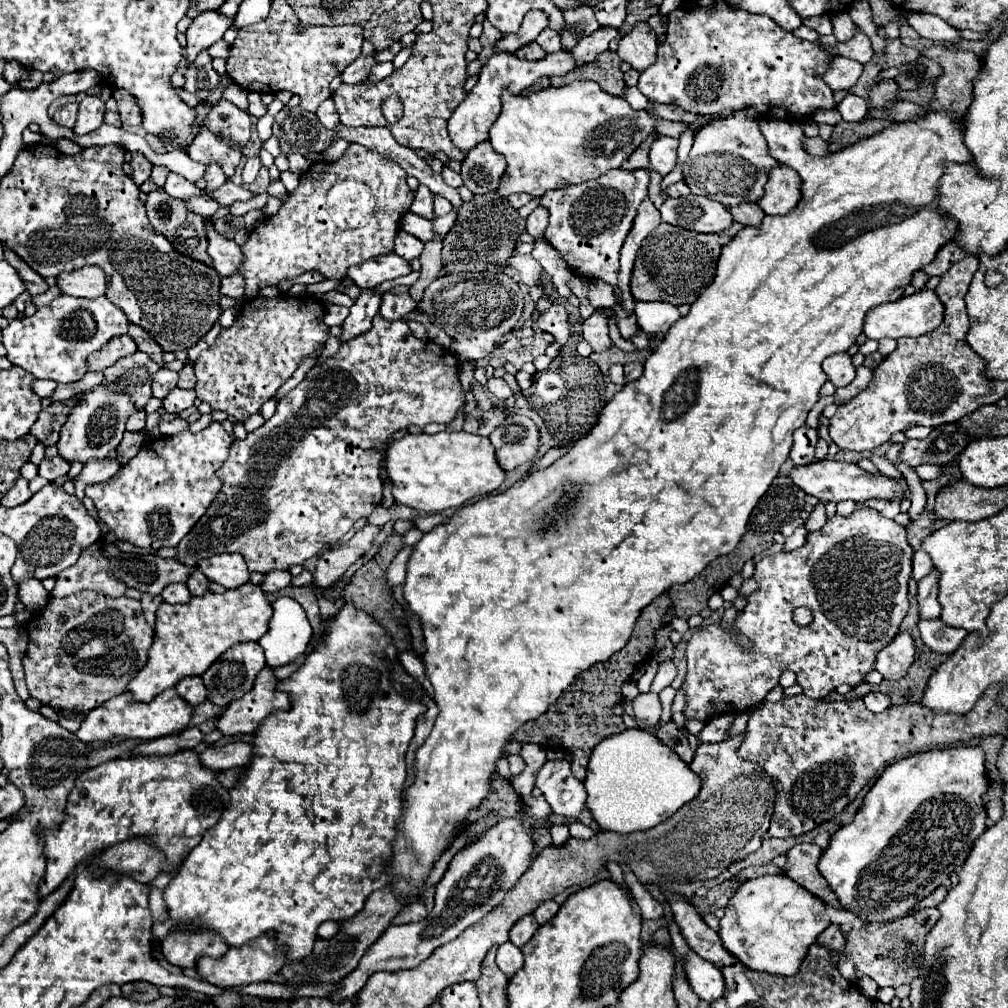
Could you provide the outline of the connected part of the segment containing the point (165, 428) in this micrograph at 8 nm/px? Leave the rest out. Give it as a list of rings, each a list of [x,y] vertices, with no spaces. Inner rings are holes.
[[[176,418],[171,422],[161,422],[161,434],[162,436],[173,436],[181,431],[188,430],[189,423],[181,418]]]

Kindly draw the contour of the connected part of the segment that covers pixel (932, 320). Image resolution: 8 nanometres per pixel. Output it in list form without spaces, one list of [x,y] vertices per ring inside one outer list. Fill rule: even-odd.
[[[921,290],[911,296],[903,296],[897,302],[881,304],[877,308],[871,308],[865,318],[865,336],[873,340],[881,338],[903,338],[903,336],[923,336],[931,330],[935,330],[943,322],[943,304],[939,302],[937,294],[933,290]]]

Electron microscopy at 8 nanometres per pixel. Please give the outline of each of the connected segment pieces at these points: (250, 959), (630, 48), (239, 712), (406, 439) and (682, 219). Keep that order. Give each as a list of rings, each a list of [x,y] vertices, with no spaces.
[[[265,934],[265,936],[253,938],[239,948],[231,946],[227,950],[227,954],[217,958],[217,960],[203,956],[195,962],[195,970],[203,980],[207,980],[209,984],[215,984],[215,986],[223,986],[223,988],[245,986],[245,984],[253,984],[253,982],[267,982],[283,966],[285,966],[285,956],[283,956],[283,952],[277,952],[275,934]]]
[[[637,22],[633,30],[619,40],[617,54],[635,70],[643,72],[657,56],[657,34],[647,22]]]
[[[263,668],[255,680],[255,686],[239,700],[233,700],[219,716],[217,730],[223,736],[251,734],[269,714],[287,708],[289,698],[281,698],[281,692],[277,690],[277,680],[273,678],[273,670]]]
[[[439,432],[439,434],[405,434],[393,440],[385,456],[387,478],[391,480],[391,492],[397,504],[411,506],[423,512],[443,512],[447,508],[459,508],[473,496],[483,496],[497,490],[505,472],[495,460],[493,444],[477,434]]]
[[[695,194],[683,198],[667,198],[661,208],[661,220],[693,232],[723,232],[731,226],[733,216],[719,202]]]

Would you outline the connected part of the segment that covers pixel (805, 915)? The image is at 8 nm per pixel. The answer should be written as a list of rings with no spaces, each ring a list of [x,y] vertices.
[[[785,874],[759,876],[747,880],[731,896],[721,918],[719,938],[727,952],[731,952],[749,970],[773,974],[773,976],[795,976],[801,960],[805,958],[815,938],[831,924],[825,904],[805,892]]]

